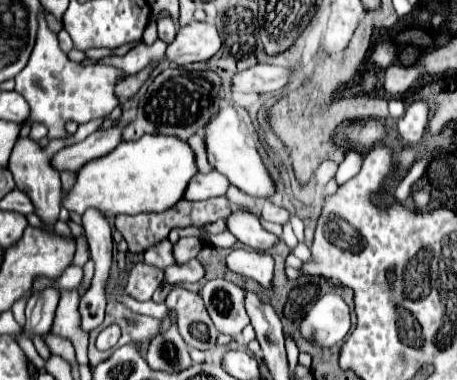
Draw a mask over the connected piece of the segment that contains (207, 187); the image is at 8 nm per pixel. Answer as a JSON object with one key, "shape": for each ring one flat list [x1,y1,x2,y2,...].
{"shape":[[213,171,209,175,197,175,193,179,193,183,189,183,185,199,189,201,203,201,203,199,211,199,211,197,221,197,225,195,229,189,229,179,225,175,221,175,219,171]]}

